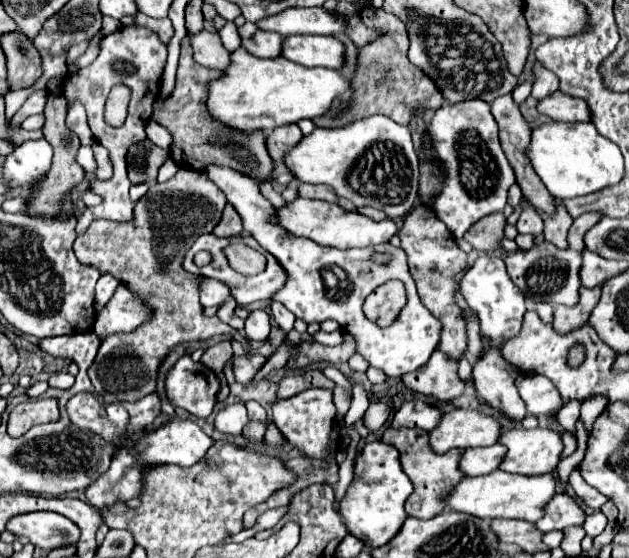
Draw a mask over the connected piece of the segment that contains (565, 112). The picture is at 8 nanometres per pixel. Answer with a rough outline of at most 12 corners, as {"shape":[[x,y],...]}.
{"shape":[[561,90],[541,98],[537,110],[559,122],[589,122],[581,98]]}

